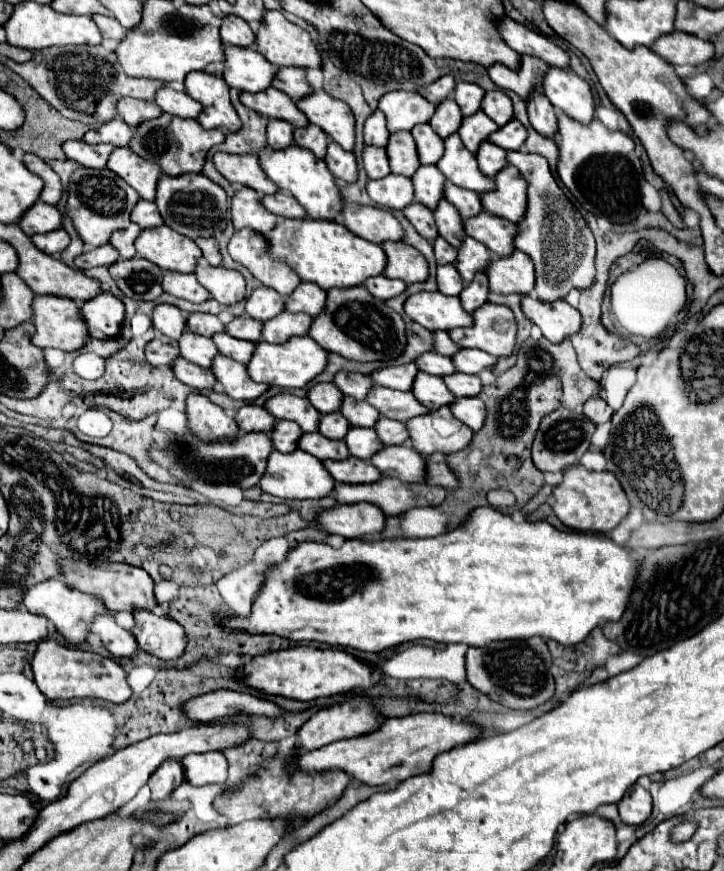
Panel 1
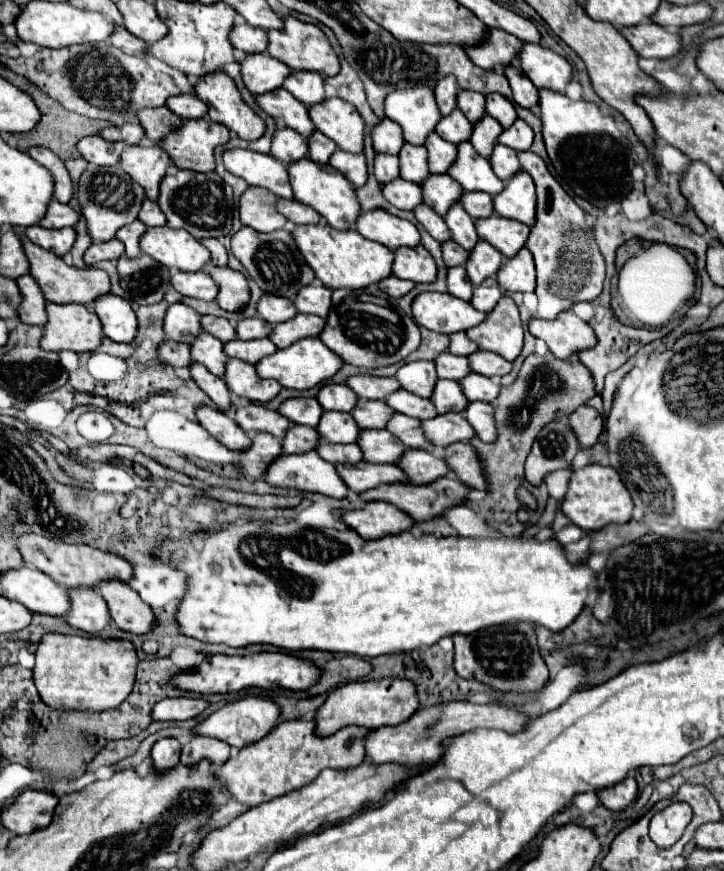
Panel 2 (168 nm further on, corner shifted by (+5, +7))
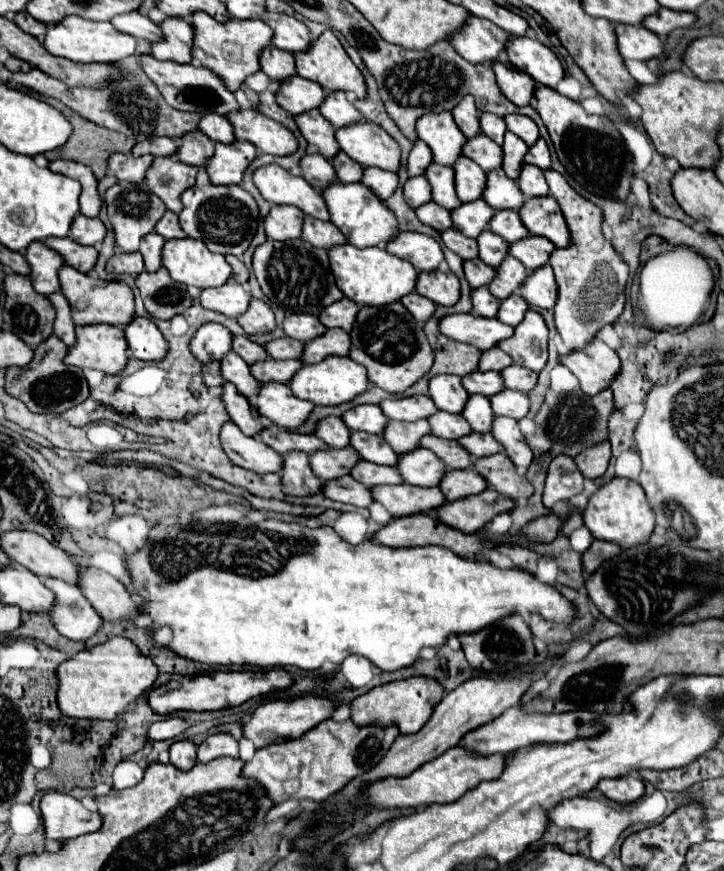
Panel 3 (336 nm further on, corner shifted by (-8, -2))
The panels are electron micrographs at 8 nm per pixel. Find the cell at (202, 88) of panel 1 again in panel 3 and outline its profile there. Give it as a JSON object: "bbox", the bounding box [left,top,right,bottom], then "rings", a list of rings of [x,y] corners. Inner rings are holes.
{"bbox":[227,110,299,156],"rings":[[[239,110],[227,116],[235,128],[237,140],[247,140],[255,144],[263,154],[289,156],[297,150],[299,142],[285,126],[269,120],[257,110]]]}

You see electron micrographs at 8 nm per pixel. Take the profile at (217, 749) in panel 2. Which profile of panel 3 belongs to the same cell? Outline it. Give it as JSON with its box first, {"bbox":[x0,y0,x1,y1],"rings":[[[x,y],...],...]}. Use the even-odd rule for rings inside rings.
{"bbox":[197,734,239,762],"rings":[[[213,734],[197,750],[199,762],[211,762],[221,756],[231,756],[231,758],[239,756],[237,740],[231,734]]]}

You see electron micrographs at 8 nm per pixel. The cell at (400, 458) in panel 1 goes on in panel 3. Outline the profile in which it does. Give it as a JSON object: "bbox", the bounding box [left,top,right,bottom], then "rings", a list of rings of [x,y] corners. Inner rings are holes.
{"bbox":[439,468,489,502],"rings":[[[467,468],[467,470],[449,470],[445,474],[445,478],[441,480],[439,488],[451,502],[451,500],[459,500],[463,496],[479,494],[487,486],[489,486],[487,480],[483,480],[479,476],[479,472],[475,472],[473,468]]]}

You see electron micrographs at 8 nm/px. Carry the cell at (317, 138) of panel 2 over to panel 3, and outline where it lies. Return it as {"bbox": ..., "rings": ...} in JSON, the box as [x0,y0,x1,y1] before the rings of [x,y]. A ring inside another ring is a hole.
{"bbox":[331,152,363,184],"rings":[[[339,152],[333,160],[331,160],[335,172],[337,172],[337,178],[343,182],[343,184],[351,184],[351,182],[361,182],[363,178],[363,166],[361,164],[355,164],[355,160],[351,160],[347,154]]]}

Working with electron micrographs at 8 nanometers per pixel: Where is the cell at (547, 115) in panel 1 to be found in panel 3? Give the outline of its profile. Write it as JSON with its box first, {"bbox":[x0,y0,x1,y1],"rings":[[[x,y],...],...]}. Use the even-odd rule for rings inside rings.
{"bbox":[491,60,535,106],"rings":[[[493,60],[491,68],[495,72],[495,82],[499,84],[499,90],[505,94],[507,100],[511,100],[517,106],[531,104],[535,82],[527,72],[519,72],[519,68],[513,68],[507,60]]]}

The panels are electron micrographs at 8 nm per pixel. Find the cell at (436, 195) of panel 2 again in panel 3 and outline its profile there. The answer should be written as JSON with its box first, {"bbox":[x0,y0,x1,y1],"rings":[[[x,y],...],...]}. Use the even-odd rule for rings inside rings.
{"bbox":[451,200,495,238],"rings":[[[485,200],[461,204],[457,210],[451,212],[453,228],[463,232],[469,238],[477,238],[481,232],[485,232],[489,228],[493,214],[495,214],[495,210]]]}

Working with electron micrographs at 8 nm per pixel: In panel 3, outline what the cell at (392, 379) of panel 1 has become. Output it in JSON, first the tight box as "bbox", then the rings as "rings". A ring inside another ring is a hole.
{"bbox":[429,376,467,412],"rings":[[[435,376],[429,382],[429,396],[435,406],[445,412],[463,412],[463,404],[467,402],[467,390],[461,384],[459,376]]]}

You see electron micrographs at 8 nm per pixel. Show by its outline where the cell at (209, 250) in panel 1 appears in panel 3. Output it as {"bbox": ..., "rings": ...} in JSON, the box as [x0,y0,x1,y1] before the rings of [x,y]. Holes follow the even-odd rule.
{"bbox":[225,256,249,284],"rings":[[[225,256],[227,258],[227,262],[231,264],[231,268],[233,268],[233,278],[239,282],[239,284],[245,284],[247,280],[249,280],[249,270],[245,268],[245,264],[239,260],[239,258],[235,258],[235,256]]]}

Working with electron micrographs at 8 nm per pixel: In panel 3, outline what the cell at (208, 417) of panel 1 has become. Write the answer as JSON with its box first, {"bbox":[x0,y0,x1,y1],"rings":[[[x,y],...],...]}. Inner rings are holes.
{"bbox":[221,422,283,474],"rings":[[[233,422],[221,428],[221,444],[227,458],[239,468],[255,474],[273,474],[283,468],[283,460],[273,448],[259,438],[247,438]]]}

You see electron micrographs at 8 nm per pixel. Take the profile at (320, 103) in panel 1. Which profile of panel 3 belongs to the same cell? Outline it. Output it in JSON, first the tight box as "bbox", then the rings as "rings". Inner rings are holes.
{"bbox":[337,122,401,172],"rings":[[[359,122],[337,130],[337,142],[341,150],[359,162],[363,168],[381,168],[397,172],[401,166],[399,144],[377,124]]]}

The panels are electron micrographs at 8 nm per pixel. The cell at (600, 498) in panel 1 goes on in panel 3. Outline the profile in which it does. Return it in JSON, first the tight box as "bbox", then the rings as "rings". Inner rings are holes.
{"bbox":[583,478,655,548],"rings":[[[613,478],[589,498],[589,504],[583,512],[583,522],[597,540],[609,540],[619,544],[621,548],[633,548],[647,542],[653,534],[655,512],[637,482],[629,478]]]}

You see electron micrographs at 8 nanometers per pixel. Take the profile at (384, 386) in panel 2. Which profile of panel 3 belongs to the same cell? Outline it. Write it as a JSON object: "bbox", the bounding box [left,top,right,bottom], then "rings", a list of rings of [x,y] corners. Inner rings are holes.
{"bbox":[381,396,437,422],"rings":[[[411,396],[411,398],[393,398],[383,400],[381,410],[387,418],[399,420],[399,422],[415,422],[415,420],[427,420],[437,412],[433,400],[429,396]]]}

